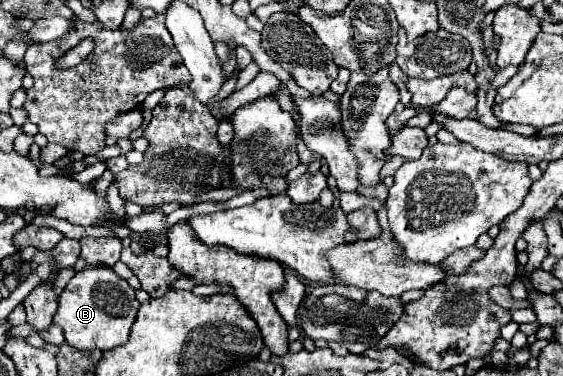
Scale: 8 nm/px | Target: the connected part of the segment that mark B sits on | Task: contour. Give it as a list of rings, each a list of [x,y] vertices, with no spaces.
[[[96,263],[78,271],[58,299],[58,311],[54,323],[62,327],[66,343],[76,349],[100,349],[108,351],[128,341],[130,327],[140,309],[136,299],[136,289],[128,285],[126,279],[118,277],[112,267]]]

